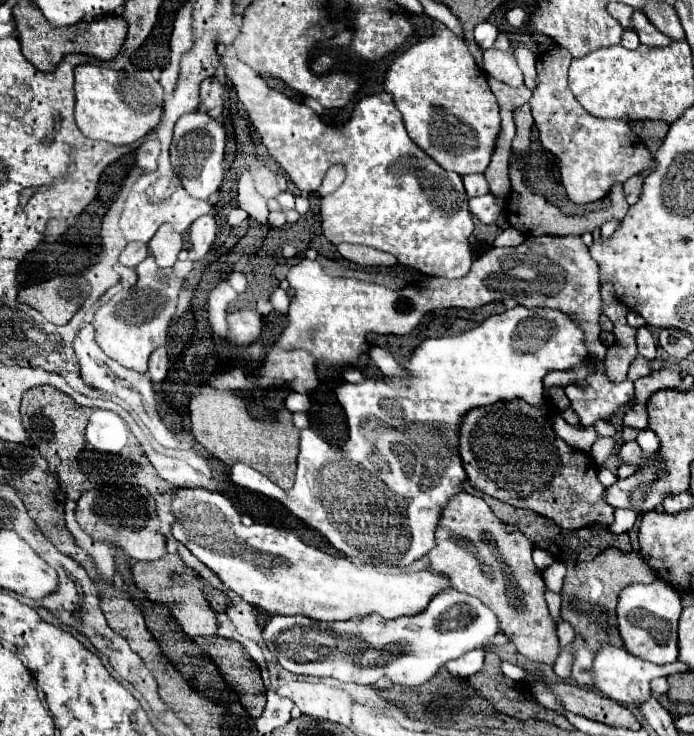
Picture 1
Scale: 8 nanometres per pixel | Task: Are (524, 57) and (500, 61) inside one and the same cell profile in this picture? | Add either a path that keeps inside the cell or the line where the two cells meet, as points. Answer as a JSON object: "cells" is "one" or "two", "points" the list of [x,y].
{"cells":"two","points":[[512,48],[513,56],[515,57],[516,63],[519,65],[520,71],[523,71],[524,74],[524,85]]}

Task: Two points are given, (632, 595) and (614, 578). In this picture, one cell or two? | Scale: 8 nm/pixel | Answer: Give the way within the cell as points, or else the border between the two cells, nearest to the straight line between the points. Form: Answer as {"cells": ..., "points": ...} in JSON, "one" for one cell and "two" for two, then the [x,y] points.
{"cells":"two","points":[[624,649],[624,642],[620,635],[618,618],[616,617],[620,593],[623,588],[631,584],[651,584],[656,579]]}

